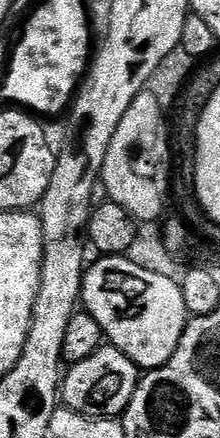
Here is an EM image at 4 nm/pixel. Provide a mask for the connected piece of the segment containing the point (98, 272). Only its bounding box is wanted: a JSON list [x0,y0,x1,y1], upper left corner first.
[81,254,191,370]

